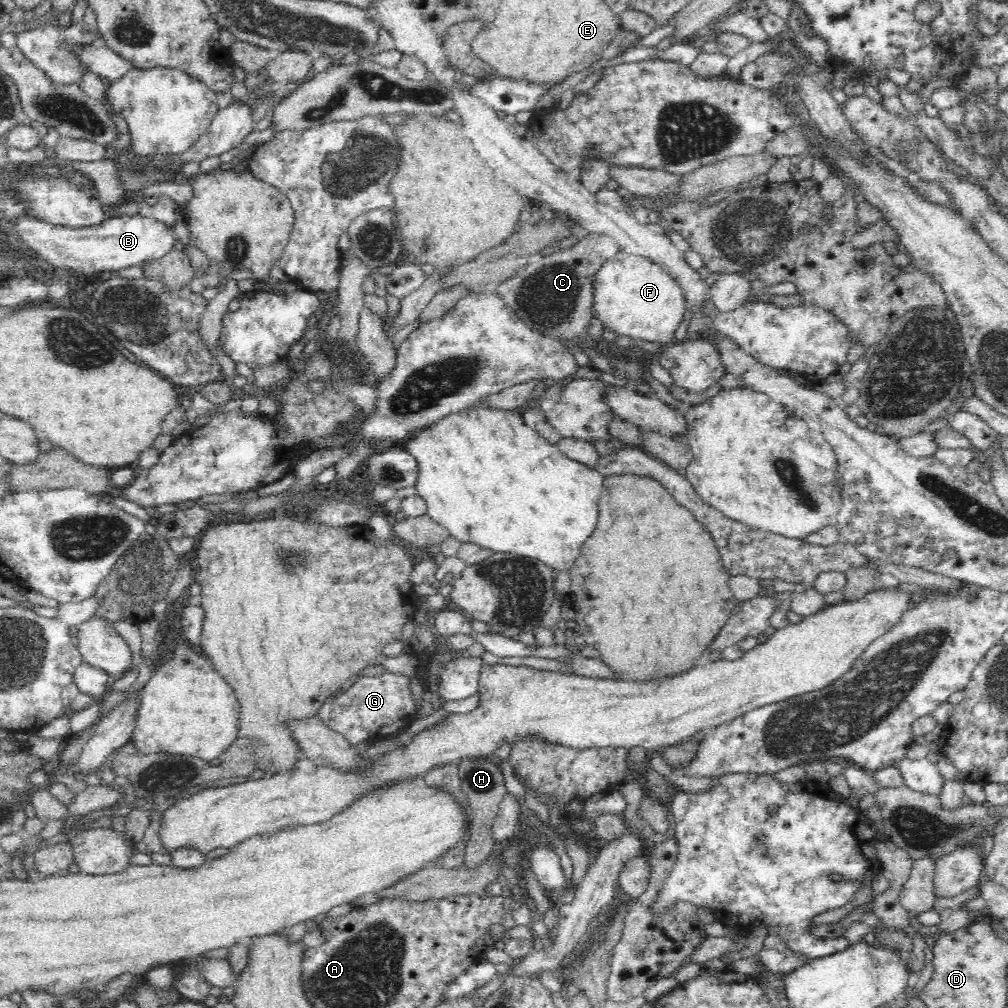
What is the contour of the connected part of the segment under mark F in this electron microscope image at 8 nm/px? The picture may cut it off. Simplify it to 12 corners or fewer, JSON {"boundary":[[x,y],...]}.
{"boundary":[[619,251],[595,274],[606,330],[669,345],[685,298],[649,258]]}

